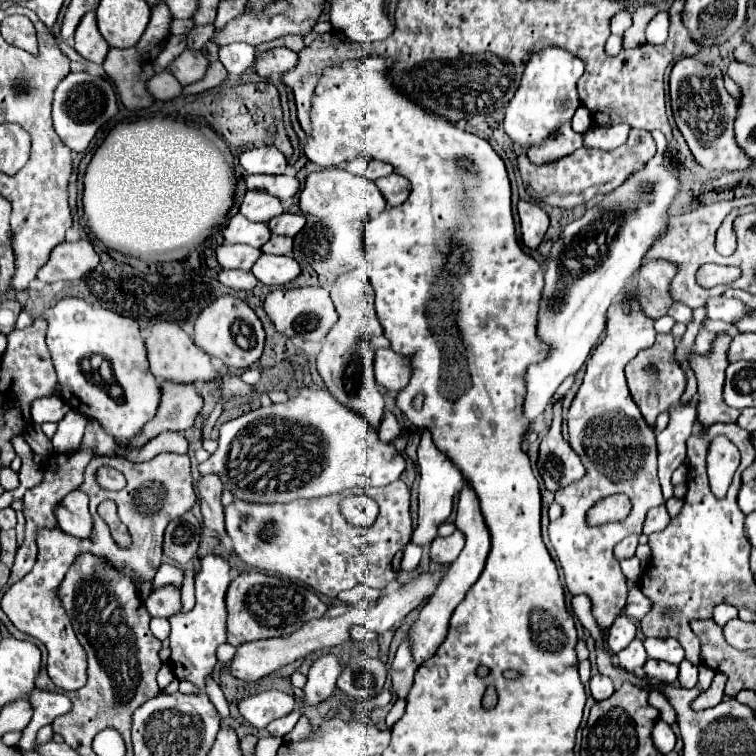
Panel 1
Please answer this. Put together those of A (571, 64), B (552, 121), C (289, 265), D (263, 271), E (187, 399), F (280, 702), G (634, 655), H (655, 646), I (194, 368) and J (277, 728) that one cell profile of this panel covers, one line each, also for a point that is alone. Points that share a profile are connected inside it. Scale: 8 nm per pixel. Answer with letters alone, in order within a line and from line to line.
A B
C D
E
F
G
H
I
J

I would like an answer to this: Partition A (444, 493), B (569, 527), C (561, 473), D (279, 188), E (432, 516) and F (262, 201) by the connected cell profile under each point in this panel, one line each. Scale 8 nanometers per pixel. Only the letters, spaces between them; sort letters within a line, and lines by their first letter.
A E
B
C
D
F

